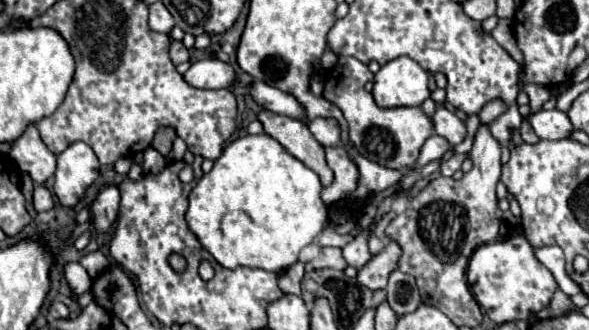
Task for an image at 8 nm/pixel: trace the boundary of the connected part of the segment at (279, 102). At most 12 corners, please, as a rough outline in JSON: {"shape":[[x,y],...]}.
{"shape":[[264,81],[250,93],[272,113],[306,119],[304,105]]}

